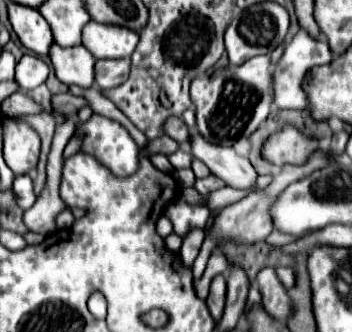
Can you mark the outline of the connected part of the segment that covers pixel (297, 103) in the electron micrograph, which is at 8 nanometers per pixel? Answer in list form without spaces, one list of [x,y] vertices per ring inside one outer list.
[[[298,30],[296,36],[286,44],[280,62],[276,64],[276,68],[272,72],[272,100],[274,100],[274,106],[280,108],[280,110],[292,110],[292,108],[300,110],[300,108],[306,108],[308,106],[308,98],[306,98],[306,94],[302,90],[304,76],[306,76],[306,72],[312,66],[328,64],[330,60],[332,60],[332,54],[330,54],[326,38],[314,40],[304,30]]]

